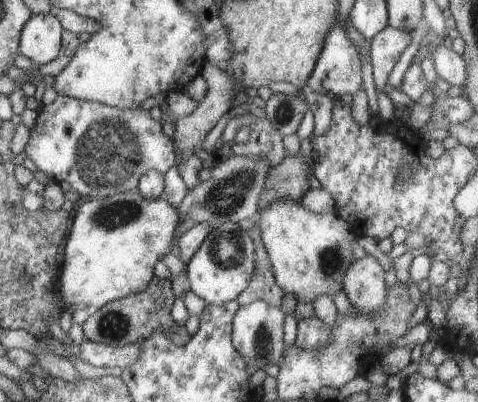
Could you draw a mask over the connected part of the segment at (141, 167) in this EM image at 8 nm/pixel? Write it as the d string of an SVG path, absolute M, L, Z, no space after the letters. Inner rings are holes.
M58 95L56 99L45 104L38 111L38 117L31 129L29 143L24 152L55 182L67 181L75 189L80 199L101 199L134 191L137 192L139 177L150 169L164 174L174 166L176 151L172 139L162 129L162 124L151 117L149 111L141 107L119 109L95 101L78 100Z

